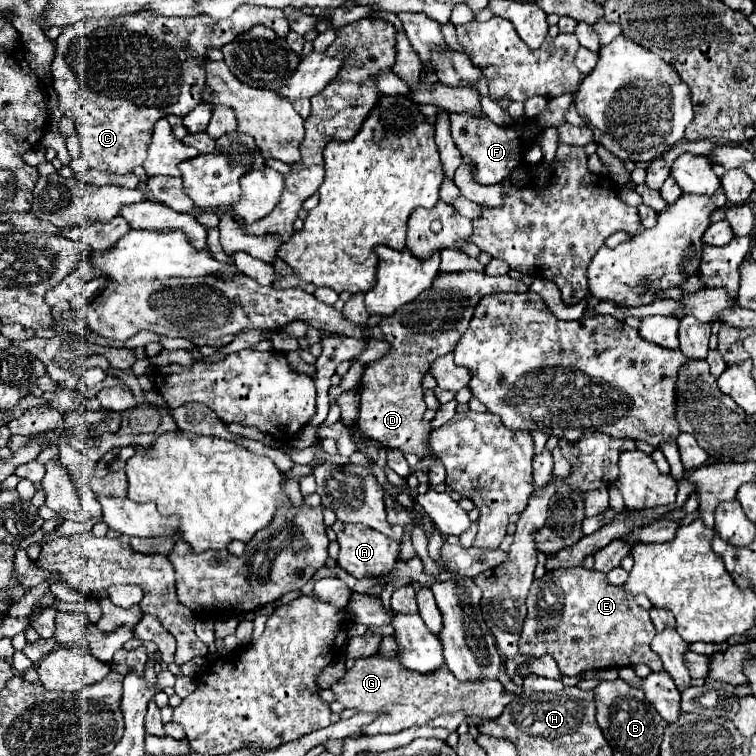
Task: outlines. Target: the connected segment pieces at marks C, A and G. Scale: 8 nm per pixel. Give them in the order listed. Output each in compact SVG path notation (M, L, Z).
M241 5L229 19L213 21L211 17L115 17L115 19L85 19L77 21L61 31L55 41L55 59L51 63L53 89L57 91L59 111L63 117L73 119L75 133L81 141L81 157L91 169L109 171L115 175L131 173L141 167L147 157L147 147L151 143L153 125L167 115L185 117L201 103L201 91L205 89L205 71L199 61L187 59L187 45L193 47L199 57L205 57L209 47L221 49L225 43L233 41L245 29L253 25L271 27L275 33L285 37L289 33L289 23L281 9L263 9Z
M335 521L333 531L337 535L337 543L339 543L339 555L337 555L337 565L341 569L345 569L349 575L357 577L357 579L367 579L367 577L381 577L385 573L391 571L391 567L395 565L397 557L399 557L399 545L397 541L385 537L383 533L369 529L365 525L353 525L353 523L341 523Z
M373 655L369 659L357 659L355 665L345 673L345 677L333 685L337 699L361 713L375 711L379 717L365 727L365 735L377 733L399 733L411 725L425 725L443 713L463 711L467 715L479 715L485 719L499 717L507 703L515 697L497 679L477 679L459 681L447 671L445 663L433 673L417 673L405 669L397 659L383 659Z

